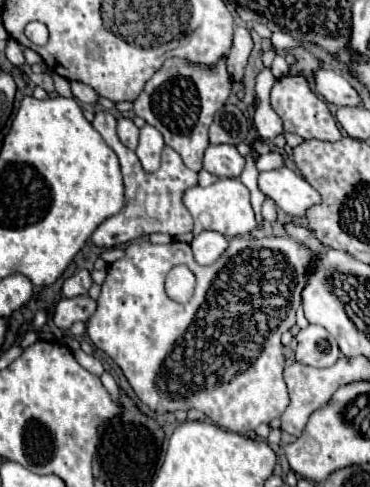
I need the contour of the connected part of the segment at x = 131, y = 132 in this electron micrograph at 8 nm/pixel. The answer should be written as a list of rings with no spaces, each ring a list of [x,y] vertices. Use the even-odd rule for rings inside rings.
[[[121,118],[117,122],[117,134],[119,134],[119,140],[123,142],[123,146],[127,146],[129,150],[135,150],[137,148],[137,136],[139,136],[139,128],[127,120],[127,118]]]

